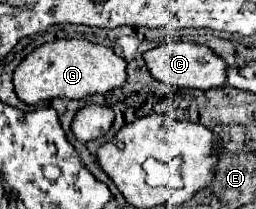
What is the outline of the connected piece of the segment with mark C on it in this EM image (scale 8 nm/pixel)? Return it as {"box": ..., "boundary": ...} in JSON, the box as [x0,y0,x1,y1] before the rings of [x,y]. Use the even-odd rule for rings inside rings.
{"box":[142,43,226,89],"boundary":[[[162,43],[142,55],[146,69],[154,79],[168,85],[190,87],[190,89],[212,89],[226,85],[226,63],[206,45],[196,43]]]}

